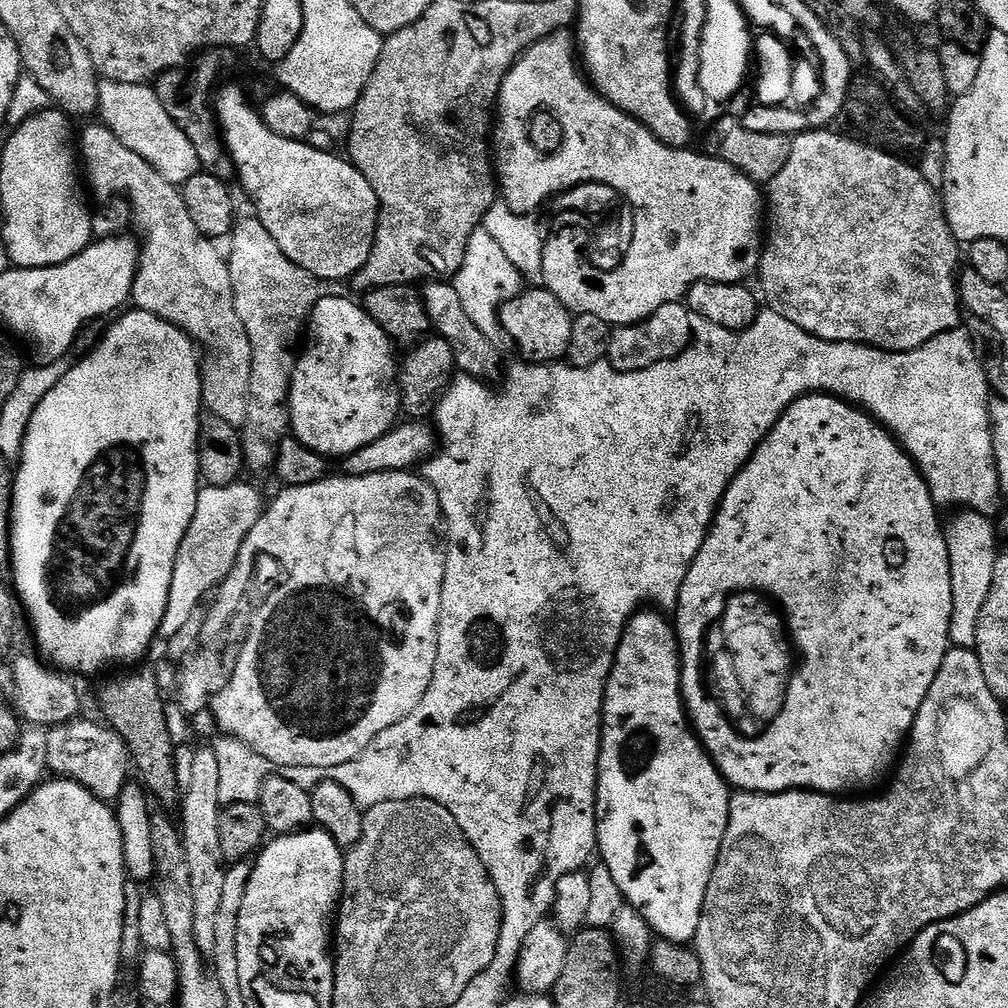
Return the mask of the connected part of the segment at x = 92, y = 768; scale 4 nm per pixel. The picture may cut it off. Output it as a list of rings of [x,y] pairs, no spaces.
[[[75,718],[64,724],[48,728],[46,738],[46,758],[53,773],[78,780],[99,800],[105,802],[119,801],[120,791],[129,783],[130,753],[124,737],[107,723],[99,724],[96,720]]]

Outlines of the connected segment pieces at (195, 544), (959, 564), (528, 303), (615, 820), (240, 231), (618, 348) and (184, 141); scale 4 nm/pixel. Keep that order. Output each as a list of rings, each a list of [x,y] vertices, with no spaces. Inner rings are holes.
[[[246,480],[236,481],[228,487],[201,487],[194,518],[191,519],[175,558],[170,598],[160,619],[159,635],[163,639],[174,636],[199,604],[204,592],[215,589],[228,576],[236,565],[246,534],[257,524],[265,507],[266,502],[262,500],[261,494]]]
[[[960,510],[955,514],[957,516],[949,524],[947,521],[944,528],[946,550],[950,554],[952,591],[952,617],[948,638],[957,648],[975,649],[978,618],[982,614],[982,606],[986,606],[986,598],[994,582],[994,562],[998,555],[998,547],[996,548],[998,528],[992,516],[984,516],[981,512]]]
[[[532,286],[508,300],[500,308],[503,331],[516,343],[523,359],[530,364],[550,364],[560,362],[568,355],[573,313],[568,311],[553,292],[543,286]]]
[[[638,610],[628,619],[620,644],[616,648],[616,657],[608,675],[608,685],[604,691],[604,722],[600,738],[600,761],[598,766],[598,782],[596,783],[596,846],[599,859],[610,870],[614,882],[618,882],[618,890],[622,890],[625,901],[637,911],[648,923],[651,931],[659,939],[673,940],[676,943],[691,945],[696,939],[698,918],[702,914],[702,902],[706,902],[706,886],[710,886],[710,874],[714,874],[714,866],[718,862],[718,850],[722,846],[722,838],[726,834],[726,826],[730,818],[730,802],[733,793],[730,785],[720,773],[708,751],[700,743],[687,712],[684,711],[684,696],[680,693],[680,643],[676,641],[676,630],[671,619],[668,620],[660,610]]]
[[[255,218],[241,219],[233,227],[230,243],[232,253],[226,259],[230,282],[234,290],[234,306],[246,334],[250,338],[250,398],[246,422],[242,426],[244,462],[249,469],[264,472],[276,463],[276,447],[290,432],[288,399],[292,375],[296,369],[298,345],[314,306],[326,294],[325,285],[306,270],[302,270],[270,238],[270,230]]]
[[[687,303],[667,304],[642,322],[613,327],[612,337],[608,339],[606,360],[619,372],[646,370],[658,362],[666,362],[681,356],[691,345],[693,335],[694,317],[688,311]]]
[[[104,80],[100,86],[98,116],[104,127],[111,130],[126,147],[137,152],[146,163],[154,166],[154,170],[158,170],[166,182],[182,186],[196,172],[201,171],[198,154],[194,154],[190,138],[186,138],[186,134],[178,130],[174,118],[166,114],[162,102],[158,102],[155,87]]]

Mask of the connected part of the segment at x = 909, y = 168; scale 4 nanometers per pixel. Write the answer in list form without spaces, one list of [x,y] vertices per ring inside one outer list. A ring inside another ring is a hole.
[[[804,132],[792,140],[790,158],[766,185],[766,243],[760,253],[759,291],[768,299],[767,307],[782,314],[790,322],[823,340],[837,340],[851,344],[868,344],[871,348],[885,348],[888,352],[909,352],[921,348],[943,332],[961,327],[960,286],[958,273],[962,268],[962,248],[950,230],[948,215],[944,212],[941,193],[930,186],[915,163],[902,160],[881,148],[859,144],[857,140],[836,132]]]

